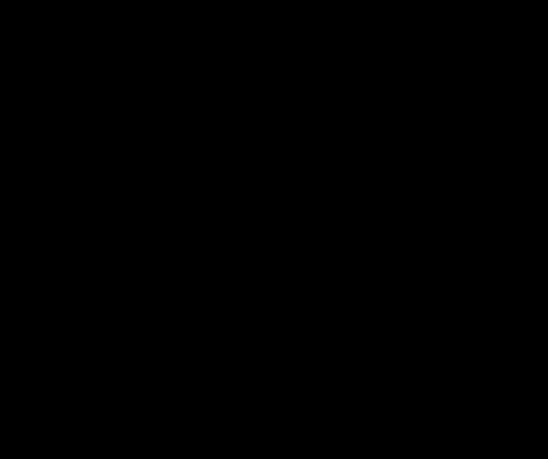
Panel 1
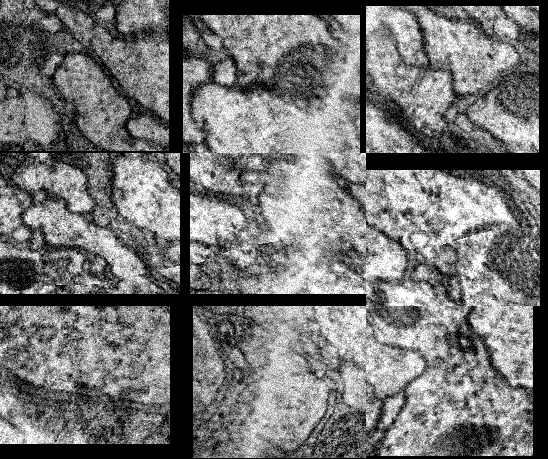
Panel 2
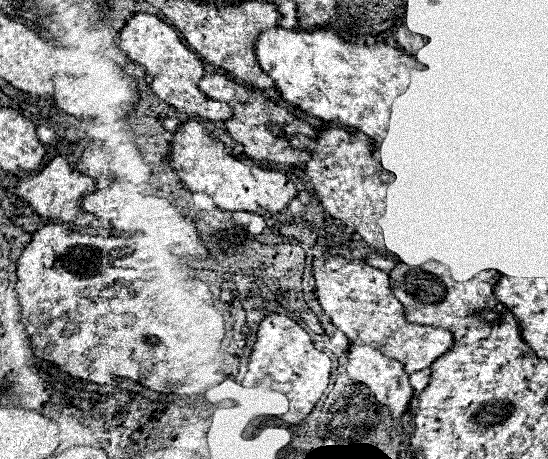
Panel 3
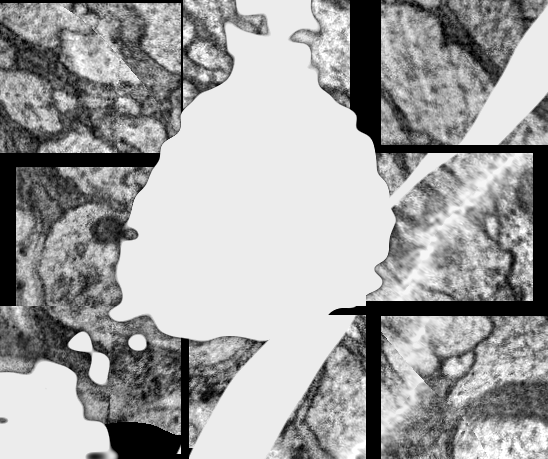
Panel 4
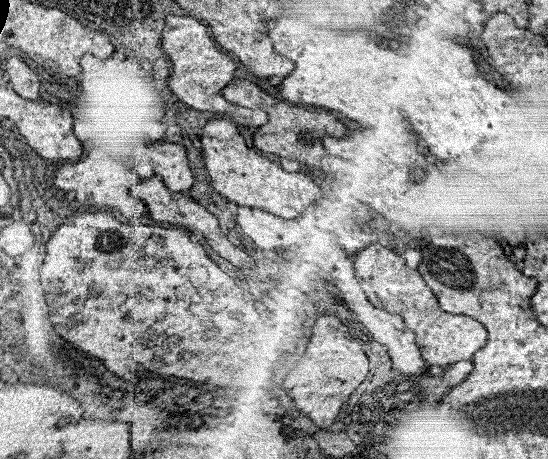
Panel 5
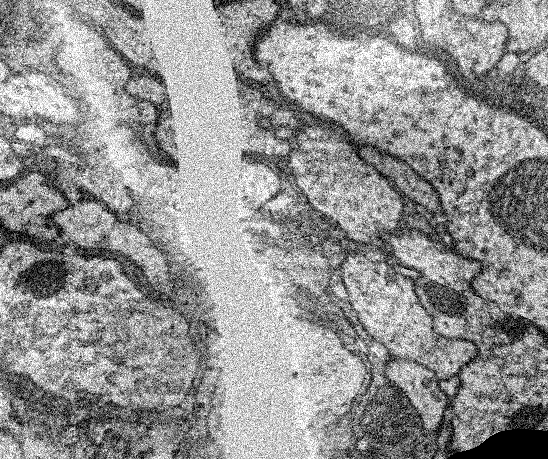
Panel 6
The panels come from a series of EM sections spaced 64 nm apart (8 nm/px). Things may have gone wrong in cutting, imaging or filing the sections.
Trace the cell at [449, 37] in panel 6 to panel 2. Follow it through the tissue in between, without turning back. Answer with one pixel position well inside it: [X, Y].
[425, 95]

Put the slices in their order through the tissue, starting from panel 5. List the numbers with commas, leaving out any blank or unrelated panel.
5, 4, 2, 3, 6

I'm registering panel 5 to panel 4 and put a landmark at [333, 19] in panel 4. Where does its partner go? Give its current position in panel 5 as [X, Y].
[383, 63]

